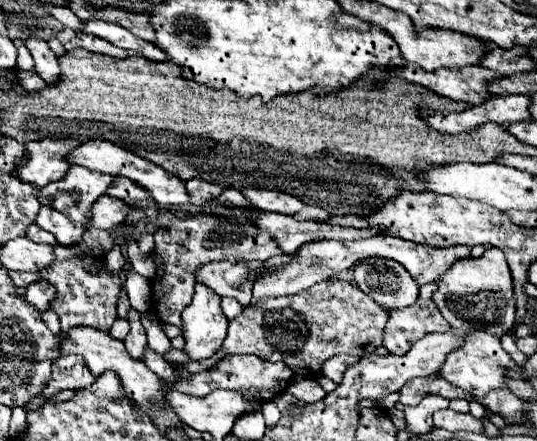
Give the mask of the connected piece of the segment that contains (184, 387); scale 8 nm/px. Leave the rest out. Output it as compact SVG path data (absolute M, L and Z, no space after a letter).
M229 355L217 361L213 367L209 367L203 373L193 373L187 379L179 379L177 387L173 389L181 393L191 393L197 397L203 397L215 389L231 389L245 395L245 399L273 399L277 393L281 393L287 387L287 381L291 381L291 377L293 377L293 371L281 361L271 363L255 355Z

